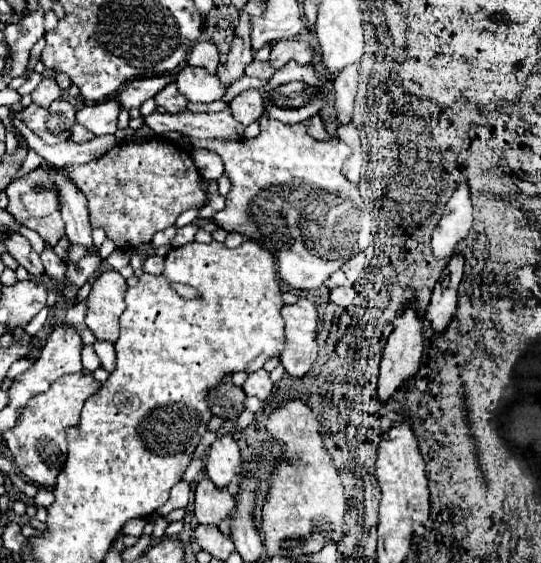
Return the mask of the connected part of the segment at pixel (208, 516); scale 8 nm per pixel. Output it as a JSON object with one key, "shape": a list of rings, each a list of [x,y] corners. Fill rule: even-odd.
{"shape":[[[203,478],[195,488],[195,518],[199,524],[219,526],[235,510],[235,498],[227,490],[217,490],[209,478]]]}

